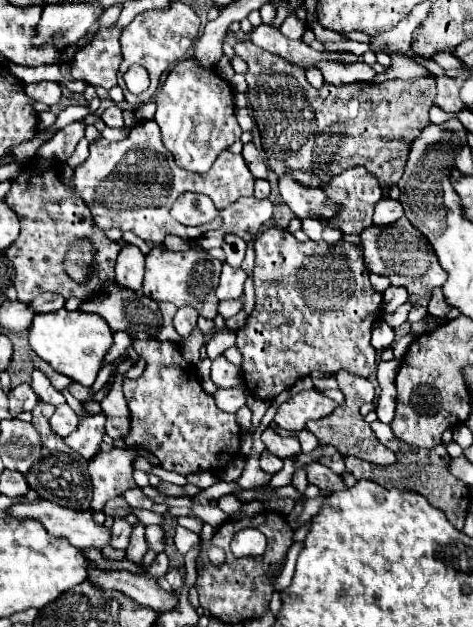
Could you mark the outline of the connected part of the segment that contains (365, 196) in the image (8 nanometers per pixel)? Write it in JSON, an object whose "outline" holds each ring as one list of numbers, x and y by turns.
{"outline":[[353,167,349,171,343,171,339,175,335,175,331,179,331,183,323,185,321,187,323,193,337,205,341,205,339,213,335,217,317,217,317,221,325,223,325,225,333,225,337,227,341,233,353,233,353,235,359,235,361,229,373,225,373,207,375,203,381,199,381,185,377,181,377,177,373,173,369,173,367,169,363,167]]}

